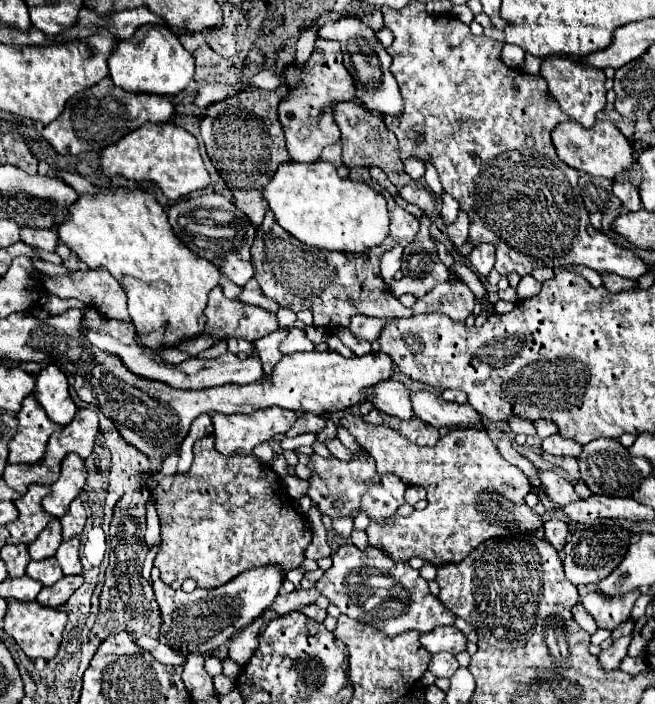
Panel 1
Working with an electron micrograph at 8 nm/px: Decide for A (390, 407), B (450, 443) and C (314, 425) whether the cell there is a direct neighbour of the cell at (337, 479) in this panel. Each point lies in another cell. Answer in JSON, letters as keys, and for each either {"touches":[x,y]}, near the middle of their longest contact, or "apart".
{"A":"apart","B":{"touches":[376,467]},"C":"apart"}

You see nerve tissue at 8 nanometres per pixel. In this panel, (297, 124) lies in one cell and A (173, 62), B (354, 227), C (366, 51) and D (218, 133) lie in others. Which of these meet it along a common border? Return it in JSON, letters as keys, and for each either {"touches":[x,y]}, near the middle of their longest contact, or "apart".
{"A":"apart","B":{"touches":[305,162]},"C":{"touches":[342,61]},"D":{"touches":[281,123]}}

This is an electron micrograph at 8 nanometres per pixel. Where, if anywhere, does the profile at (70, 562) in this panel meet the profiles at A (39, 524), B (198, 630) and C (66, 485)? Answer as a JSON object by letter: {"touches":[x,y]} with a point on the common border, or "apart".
{"A":"apart","B":"apart","C":"apart"}

